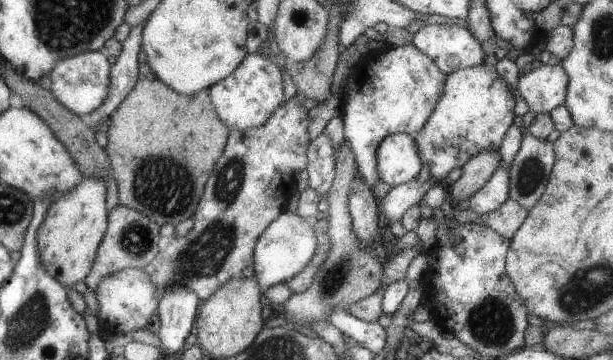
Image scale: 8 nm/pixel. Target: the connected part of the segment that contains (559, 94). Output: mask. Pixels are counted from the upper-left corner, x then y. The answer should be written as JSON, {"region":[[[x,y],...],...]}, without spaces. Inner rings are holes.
{"region":[[[560,63],[543,64],[518,76],[515,90],[520,109],[549,113],[565,101],[567,76]]]}

